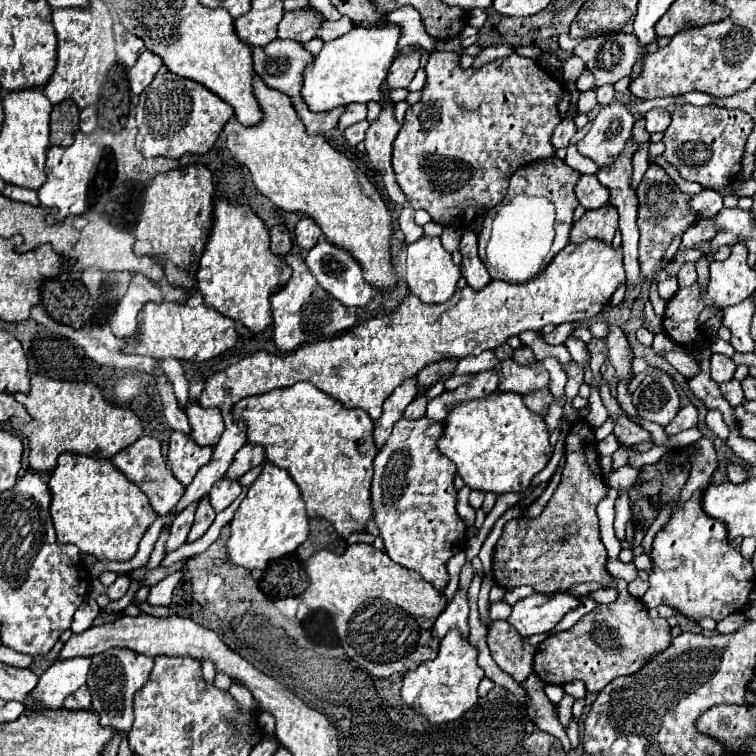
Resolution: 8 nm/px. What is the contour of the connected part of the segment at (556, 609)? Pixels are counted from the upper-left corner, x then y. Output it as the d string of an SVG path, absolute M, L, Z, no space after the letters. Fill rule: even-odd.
M555 593L555 595L529 595L513 605L513 613L507 619L521 637L531 637L539 633L551 631L565 613L577 609L581 605L581 597L571 593Z

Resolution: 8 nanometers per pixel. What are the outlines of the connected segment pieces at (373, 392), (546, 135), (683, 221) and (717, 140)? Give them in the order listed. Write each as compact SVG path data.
M587 239L583 241L583 245L569 243L567 249L563 249L563 253L559 253L559 257L555 257L555 261L551 261L551 265L539 277L535 277L535 281L527 281L523 285L511 285L511 283L495 279L481 291L471 291L469 287L465 287L463 291L459 289L453 293L449 301L439 303L439 305L427 305L419 297L407 295L405 301L393 313L385 317L373 317L349 329L345 335L307 343L287 355L273 355L267 351L257 351L255 355L245 357L239 363L207 377L207 383L195 401L203 407L221 409L223 417L227 415L229 419L227 423L233 423L233 417L231 417L233 405L241 401L243 397L263 395L279 387L291 387L299 381L309 381L323 393L341 401L343 407L347 409L359 407L367 411L373 421L377 421L381 417L381 405L391 395L391 391L397 385L401 385L403 379L415 377L419 369L423 369L425 365L441 361L441 359L449 359L449 357L461 359L469 355L469 349L473 355L479 355L487 349L497 349L509 337L519 335L525 329L541 331L545 325L561 325L567 321L589 321L603 311L603 307L609 303L611 295L617 291L619 285L627 285L621 247L615 249L611 243L603 243L597 239Z
M433 51L425 71L427 81L421 91L421 101L407 109L393 143L393 169L413 209L425 209L435 223L465 229L479 209L487 211L501 203L515 169L555 155L549 139L561 121L557 99L563 95L563 85L533 59L519 55L497 59L481 69L461 69L459 53Z
M651 163L647 173L643 175L639 187L637 187L637 197L639 197L639 217L637 217L637 225L639 225L639 263L641 263L641 271L643 275L651 281L655 277L655 269L661 265L661 257L667 251L667 247L671 245L671 239L679 233L685 233L699 217L695 217L695 213L691 213L691 209L687 207L687 197L669 177L667 173Z
M679 105L671 115L671 125L665 131L663 157L687 179L703 187L731 185L741 171L741 157L747 137L753 131L753 119L741 109L721 109L713 105L695 107Z

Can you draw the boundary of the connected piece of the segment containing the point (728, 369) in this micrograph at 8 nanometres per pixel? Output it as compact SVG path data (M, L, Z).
M713 353L711 355L711 377L713 381L717 383L725 383L725 381L731 381L733 379L733 373L735 373L735 363L721 355L721 353Z

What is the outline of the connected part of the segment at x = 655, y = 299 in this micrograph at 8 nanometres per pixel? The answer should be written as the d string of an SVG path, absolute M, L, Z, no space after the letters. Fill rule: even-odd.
M653 281L654 285L651 286L649 300L653 305L653 309L657 315L663 316L666 309L667 301L665 301L662 297L660 297L657 285L655 281Z

